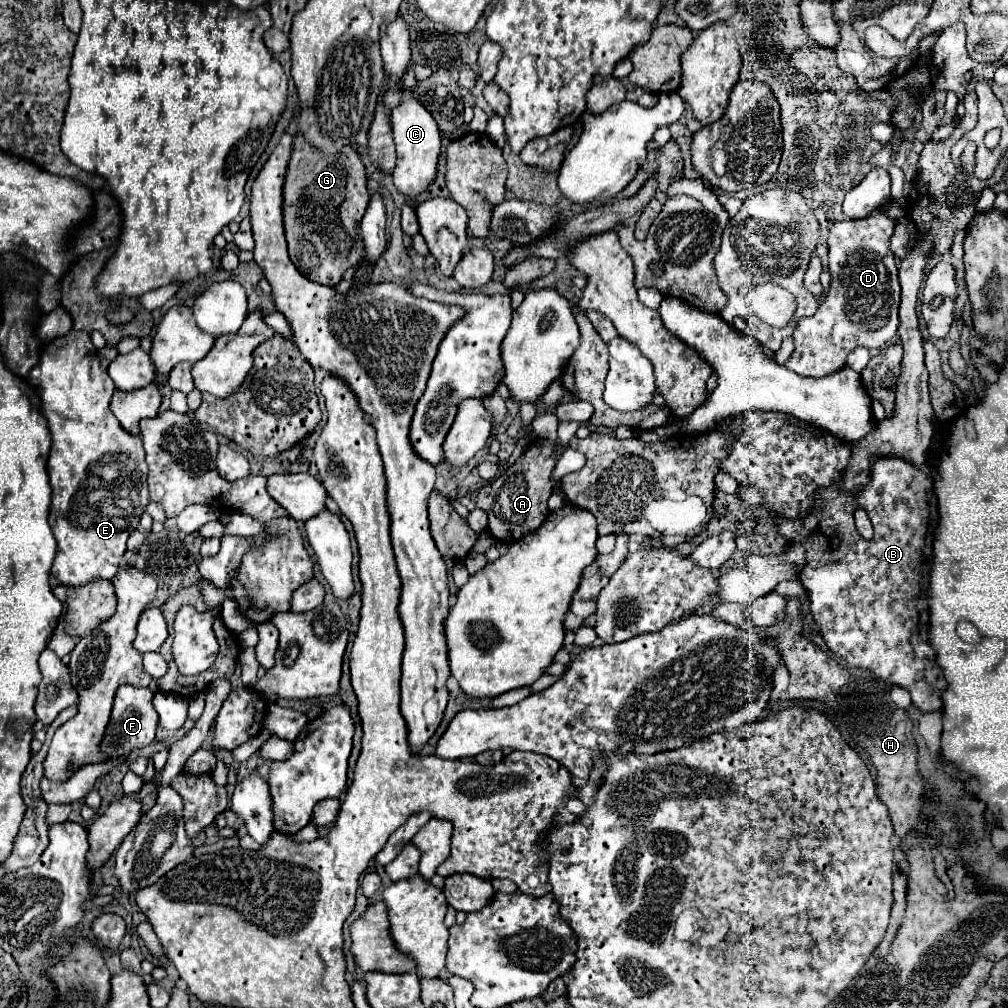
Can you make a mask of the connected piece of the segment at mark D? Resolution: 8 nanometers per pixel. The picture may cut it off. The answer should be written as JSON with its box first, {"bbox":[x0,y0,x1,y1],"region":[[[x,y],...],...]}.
{"bbox":[785,202,899,378],"region":[[[885,202],[881,208],[873,210],[867,218],[861,220],[847,220],[847,222],[837,222],[831,226],[829,234],[829,272],[831,272],[831,284],[825,294],[825,300],[819,304],[817,312],[813,316],[801,318],[793,330],[793,342],[795,350],[791,358],[785,362],[785,366],[801,376],[811,376],[811,378],[823,378],[829,376],[841,368],[845,368],[847,356],[857,348],[879,348],[887,340],[891,340],[897,332],[899,320],[897,320],[897,308],[899,308],[899,282],[897,282],[897,266],[895,266],[895,256],[889,248],[889,240],[893,236],[893,230],[897,222],[887,216],[887,206]]]}

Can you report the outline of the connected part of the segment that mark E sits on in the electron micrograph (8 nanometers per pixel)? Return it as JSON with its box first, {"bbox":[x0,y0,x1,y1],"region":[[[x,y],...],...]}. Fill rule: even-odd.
{"bbox":[29,332,149,586],"region":[[[69,332],[67,338],[57,338],[49,342],[53,348],[45,348],[41,354],[41,362],[31,370],[29,384],[39,390],[43,416],[49,420],[53,444],[47,462],[49,478],[51,478],[51,512],[49,526],[57,540],[57,558],[53,562],[51,574],[61,586],[81,586],[89,584],[89,580],[111,580],[117,574],[121,558],[125,554],[125,542],[129,534],[139,526],[139,518],[145,512],[149,502],[147,496],[147,464],[145,450],[139,436],[131,436],[123,432],[117,424],[113,412],[109,410],[109,400],[115,390],[107,372],[99,366],[99,358],[93,356],[95,348],[91,344],[89,334],[85,332]],[[103,470],[123,470],[123,498],[119,496],[119,488],[115,488],[115,480],[103,480],[99,472]]]}

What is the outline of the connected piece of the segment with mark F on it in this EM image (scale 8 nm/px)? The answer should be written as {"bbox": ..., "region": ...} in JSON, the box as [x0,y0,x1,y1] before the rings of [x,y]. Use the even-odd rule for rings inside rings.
{"bbox":[103,686,157,758],"region":[[[121,686],[115,694],[113,714],[107,728],[107,740],[103,742],[103,750],[109,758],[119,758],[135,748],[149,746],[155,738],[157,730],[157,712],[151,706],[153,692],[149,688],[135,688],[135,686]]]}

